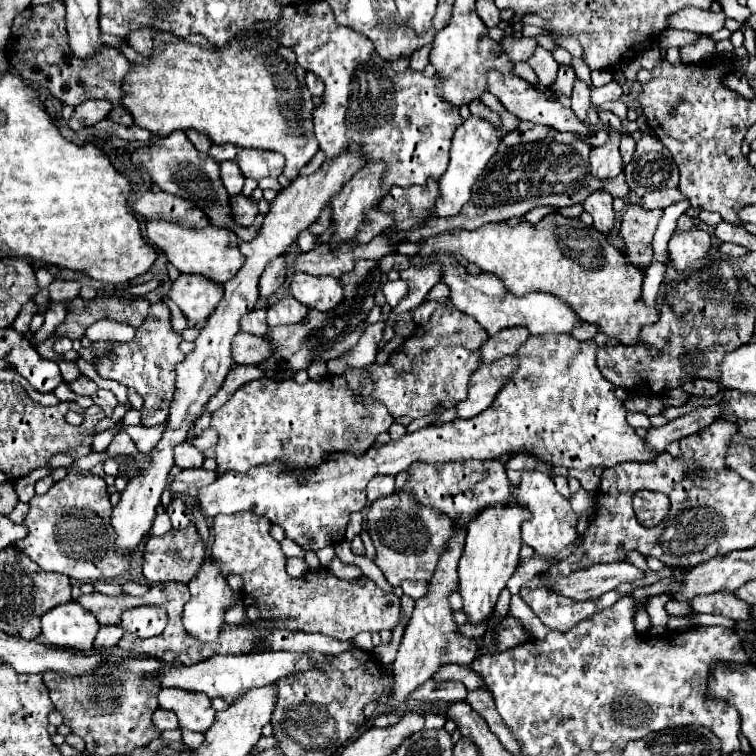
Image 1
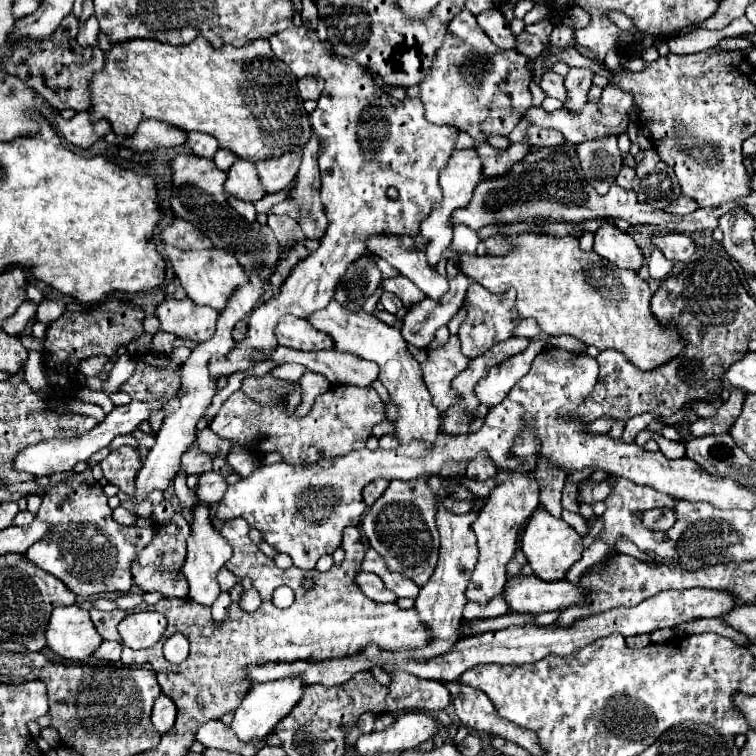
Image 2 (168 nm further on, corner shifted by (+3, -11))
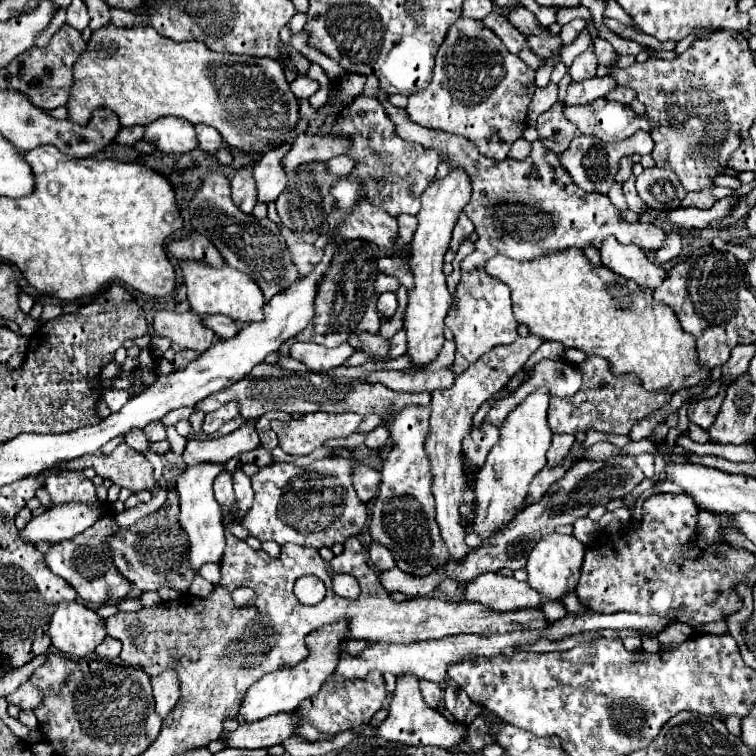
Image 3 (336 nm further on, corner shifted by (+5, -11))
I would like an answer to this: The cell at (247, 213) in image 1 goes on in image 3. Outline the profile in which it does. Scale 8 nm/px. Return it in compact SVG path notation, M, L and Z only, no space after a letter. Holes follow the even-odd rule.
M245 168L231 174L231 196L237 208L241 208L245 214L251 214L253 206L257 204L255 182L251 180L251 172L247 172Z

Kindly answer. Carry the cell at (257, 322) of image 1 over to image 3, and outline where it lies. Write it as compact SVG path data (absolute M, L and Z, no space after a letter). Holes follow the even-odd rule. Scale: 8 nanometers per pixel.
M211 314L211 316L203 316L203 322L205 322L219 338L233 338L233 336L239 332L237 322L231 320L229 316Z

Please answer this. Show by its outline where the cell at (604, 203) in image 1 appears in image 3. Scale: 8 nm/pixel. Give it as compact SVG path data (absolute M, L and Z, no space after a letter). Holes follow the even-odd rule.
M613 236L603 240L601 244L601 262L613 272L619 272L629 280L635 280L637 284L649 286L651 290L657 288L667 276L667 272L661 266L653 264L647 258L645 250L641 250L639 246L623 246Z

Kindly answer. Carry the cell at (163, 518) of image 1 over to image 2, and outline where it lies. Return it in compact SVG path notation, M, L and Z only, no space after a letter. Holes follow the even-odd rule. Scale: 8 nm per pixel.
M89 470L69 474L63 482L51 486L43 494L37 518L51 522L53 532L27 550L29 562L53 574L83 598L101 592L129 592L129 566L137 552L149 544L155 528L121 526L111 518L111 512L101 484L91 478Z

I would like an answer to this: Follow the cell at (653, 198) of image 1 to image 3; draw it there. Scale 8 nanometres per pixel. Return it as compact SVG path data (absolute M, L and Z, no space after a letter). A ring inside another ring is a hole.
M715 186L711 192L687 192L687 196L681 200L681 208L711 208L717 200L721 200L723 196L731 196L735 194L735 190L731 188L719 188Z

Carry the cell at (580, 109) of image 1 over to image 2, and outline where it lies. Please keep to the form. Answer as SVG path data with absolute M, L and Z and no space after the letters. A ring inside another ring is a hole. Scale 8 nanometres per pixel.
M571 68L565 76L565 86L569 90L569 100L565 108L573 112L581 112L587 102L587 92L593 84L593 70L591 68Z

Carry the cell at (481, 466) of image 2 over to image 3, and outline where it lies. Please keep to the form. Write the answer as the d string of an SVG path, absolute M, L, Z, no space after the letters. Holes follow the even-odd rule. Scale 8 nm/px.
M481 424L481 428L473 428L471 436L467 436L467 440L463 440L463 452L467 456L467 462L471 462L471 466L475 466L475 470L479 470L485 460L487 454L491 452L491 448L499 442L499 430L495 430L495 426L491 424Z

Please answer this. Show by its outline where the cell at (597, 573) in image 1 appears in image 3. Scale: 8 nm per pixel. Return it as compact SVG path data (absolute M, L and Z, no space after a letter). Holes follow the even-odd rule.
M487 572L475 578L475 582L469 582L461 598L485 604L497 612L539 608L543 602L543 596L527 582L519 582L513 576L501 576L497 572Z

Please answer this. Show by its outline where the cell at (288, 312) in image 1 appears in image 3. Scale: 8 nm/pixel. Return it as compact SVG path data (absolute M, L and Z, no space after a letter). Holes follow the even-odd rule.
M295 342L289 348L291 358L303 362L309 370L313 372L327 372L337 366L343 366L343 362L355 352L353 346L347 342L335 346L335 348L325 348L315 342Z

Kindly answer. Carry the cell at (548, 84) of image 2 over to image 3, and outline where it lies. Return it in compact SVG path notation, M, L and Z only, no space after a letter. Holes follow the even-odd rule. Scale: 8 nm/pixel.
M595 76L591 80L585 82L571 82L567 86L567 94L565 94L565 104L573 106L573 104L591 104L593 100L605 96L609 90L613 90L617 84L615 80L611 80L611 76Z

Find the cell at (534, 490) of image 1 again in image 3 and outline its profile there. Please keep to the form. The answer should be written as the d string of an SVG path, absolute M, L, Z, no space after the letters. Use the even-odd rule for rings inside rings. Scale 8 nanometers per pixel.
M557 532L541 536L527 556L527 566L525 566L529 574L527 582L541 596L547 596L547 600L559 600L565 592L575 588L579 580L583 556L585 556L585 546L575 536L563 536Z

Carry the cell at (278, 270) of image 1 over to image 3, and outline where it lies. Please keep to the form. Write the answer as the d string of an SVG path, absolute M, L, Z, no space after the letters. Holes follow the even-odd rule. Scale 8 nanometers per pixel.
M283 230L283 234L285 234L287 248L291 250L291 260L297 266L297 272L301 276L305 276L323 258L323 250L307 244L307 242L303 242L299 238L295 238L295 234L289 232L289 230Z

